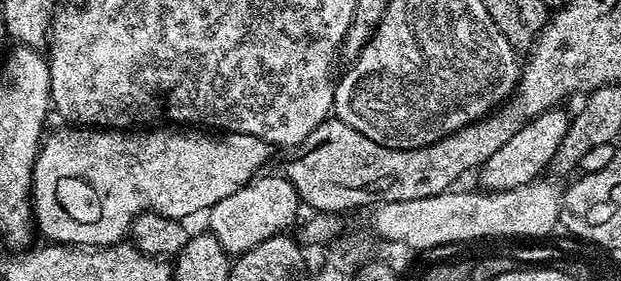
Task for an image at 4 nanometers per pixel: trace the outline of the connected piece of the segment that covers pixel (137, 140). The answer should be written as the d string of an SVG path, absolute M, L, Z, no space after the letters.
M65 127L43 138L40 151L36 154L36 166L32 172L32 215L35 228L49 242L75 247L78 245L119 245L129 236L132 221L140 213L159 213L162 217L189 219L195 213L203 214L212 209L218 201L232 195L238 188L249 183L264 168L264 163L272 153L271 146L257 136L241 133L219 133L201 131L196 127L152 127L147 131L125 131L122 129L101 129L99 127Z

